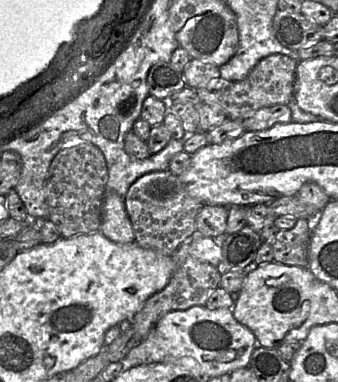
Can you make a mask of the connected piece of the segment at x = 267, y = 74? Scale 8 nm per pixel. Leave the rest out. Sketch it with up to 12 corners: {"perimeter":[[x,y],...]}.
{"perimeter":[[262,58],[241,81],[194,90],[228,119],[293,99],[298,61]]}

